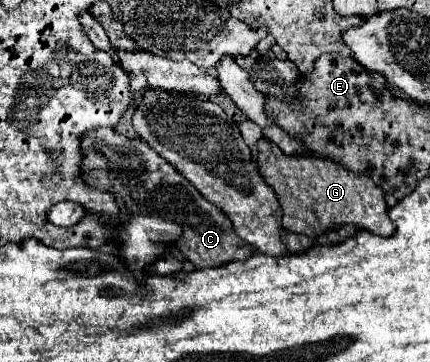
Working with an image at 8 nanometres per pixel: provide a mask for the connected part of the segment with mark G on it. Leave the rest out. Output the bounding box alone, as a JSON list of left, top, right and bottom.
[256,139,394,237]

